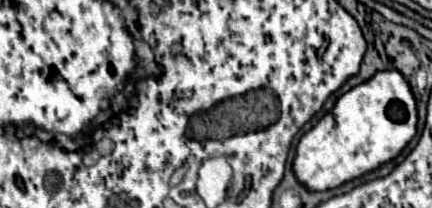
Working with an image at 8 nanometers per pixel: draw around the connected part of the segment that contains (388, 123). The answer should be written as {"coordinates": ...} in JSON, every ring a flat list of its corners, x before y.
{"coordinates":[[394,69,376,71,366,83,340,95,332,111,300,139,294,173,298,181,312,191,338,187,392,161,416,135,416,123,416,99,406,77]]}

